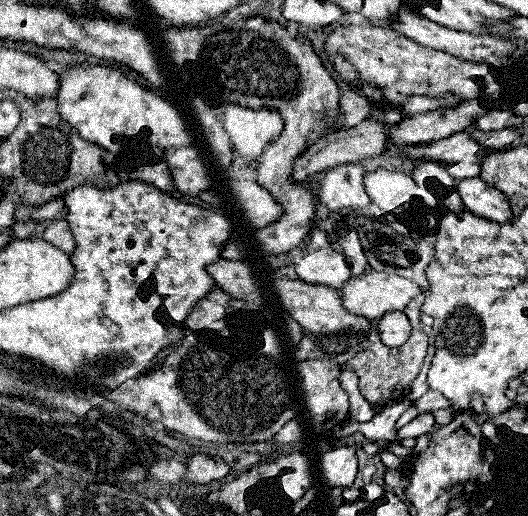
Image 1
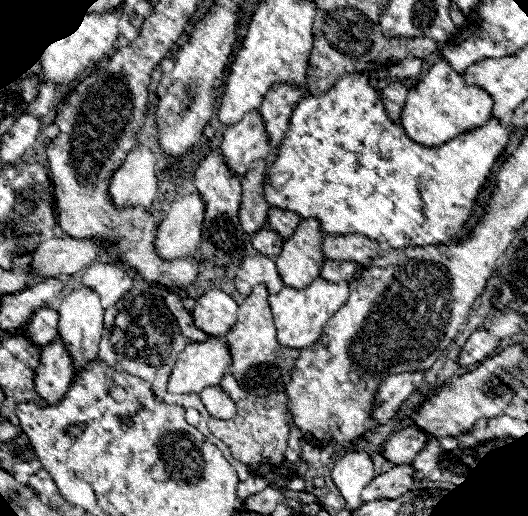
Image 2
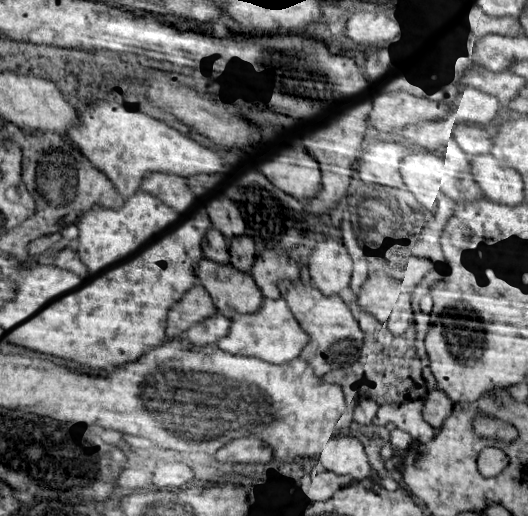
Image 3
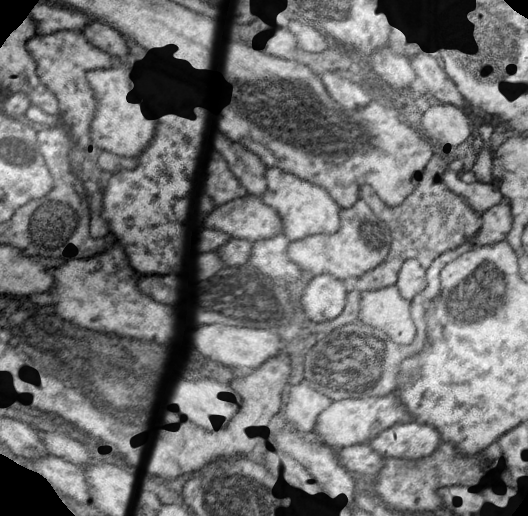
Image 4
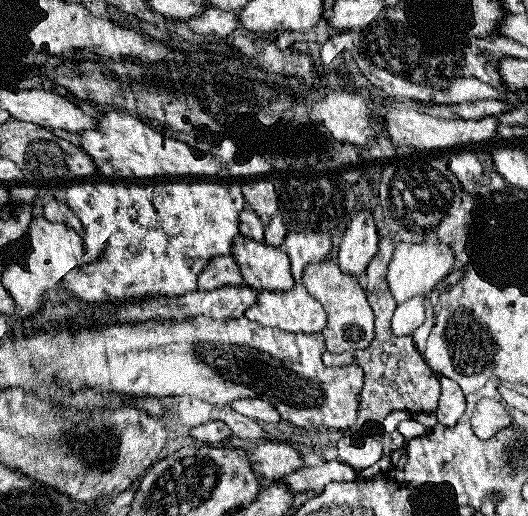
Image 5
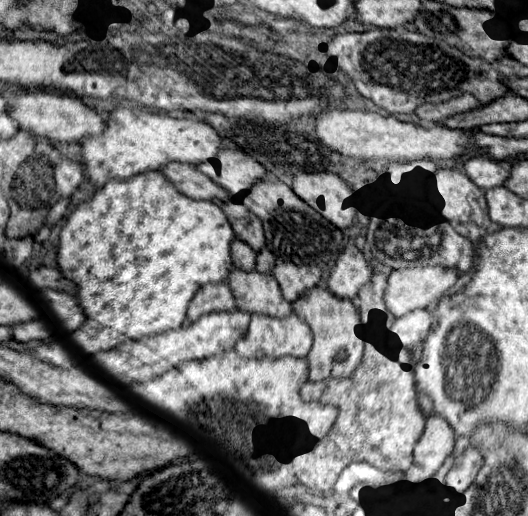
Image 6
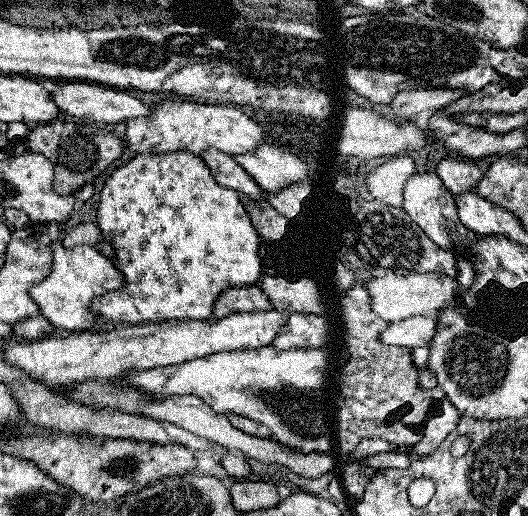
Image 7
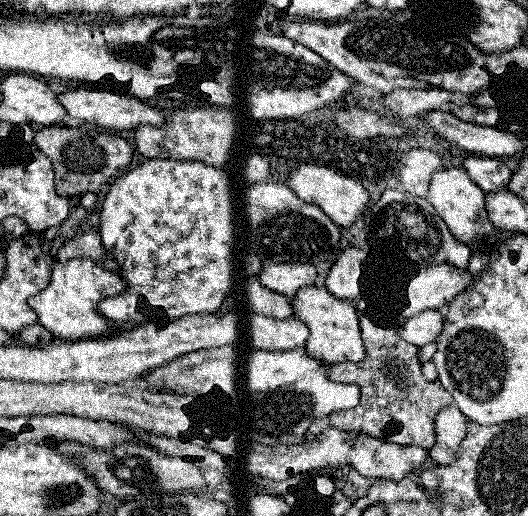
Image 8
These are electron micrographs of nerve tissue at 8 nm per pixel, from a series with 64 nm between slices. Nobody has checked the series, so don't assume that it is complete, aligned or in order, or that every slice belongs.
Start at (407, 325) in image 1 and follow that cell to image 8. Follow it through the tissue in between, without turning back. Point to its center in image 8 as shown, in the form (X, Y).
(419, 331)

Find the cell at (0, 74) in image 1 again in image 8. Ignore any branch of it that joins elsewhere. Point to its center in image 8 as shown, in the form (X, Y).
(110, 108)

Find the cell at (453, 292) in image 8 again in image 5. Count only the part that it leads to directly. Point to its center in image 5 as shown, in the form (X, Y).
(409, 271)

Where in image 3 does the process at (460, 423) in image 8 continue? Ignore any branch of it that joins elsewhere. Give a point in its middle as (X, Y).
(437, 406)

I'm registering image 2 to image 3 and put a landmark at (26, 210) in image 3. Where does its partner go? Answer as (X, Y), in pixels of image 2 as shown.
(390, 34)

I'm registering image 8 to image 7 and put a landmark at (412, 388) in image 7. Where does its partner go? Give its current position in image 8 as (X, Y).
(416, 388)

